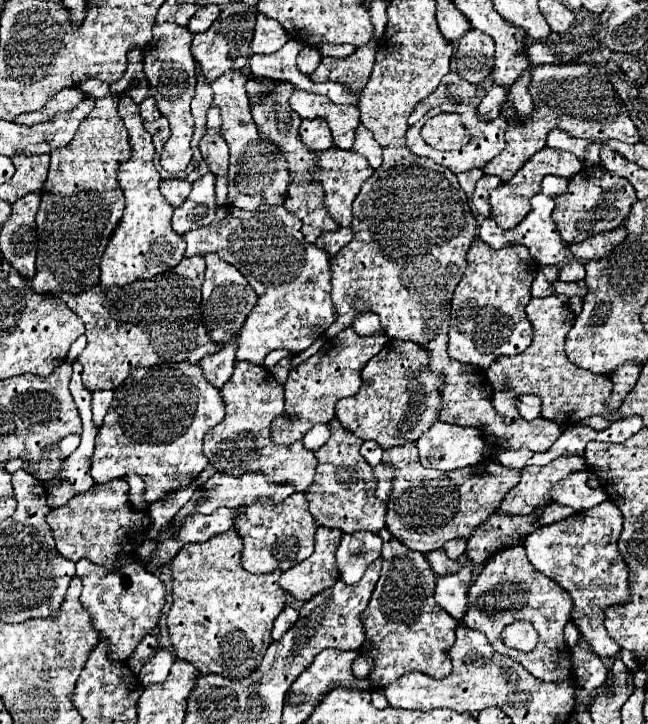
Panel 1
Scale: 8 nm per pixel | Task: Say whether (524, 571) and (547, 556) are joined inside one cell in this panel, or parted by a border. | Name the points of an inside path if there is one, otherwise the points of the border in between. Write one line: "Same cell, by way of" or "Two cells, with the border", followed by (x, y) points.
Two cells, with the border (523, 544), (527, 557), (535, 566), (535, 569), (555, 580), (571, 596), (574, 605), (571, 621)

